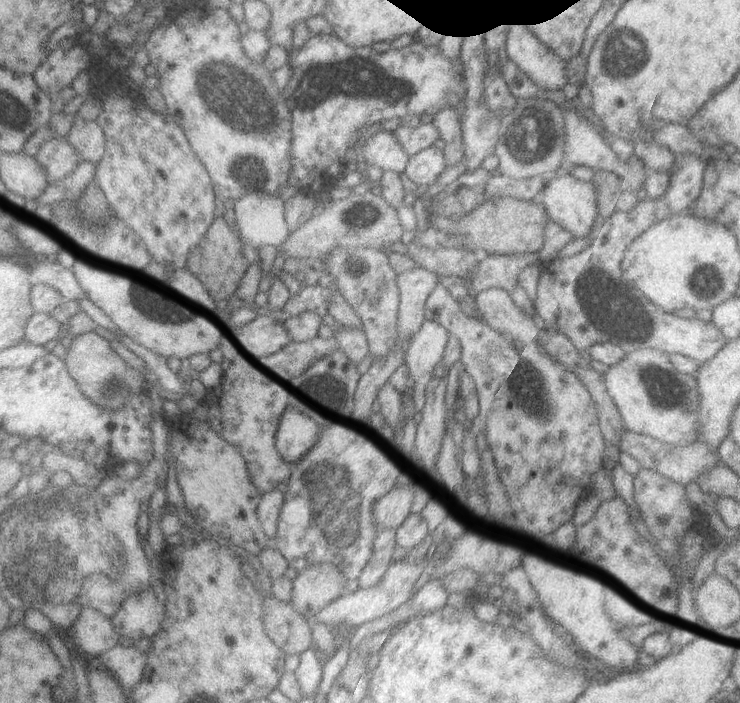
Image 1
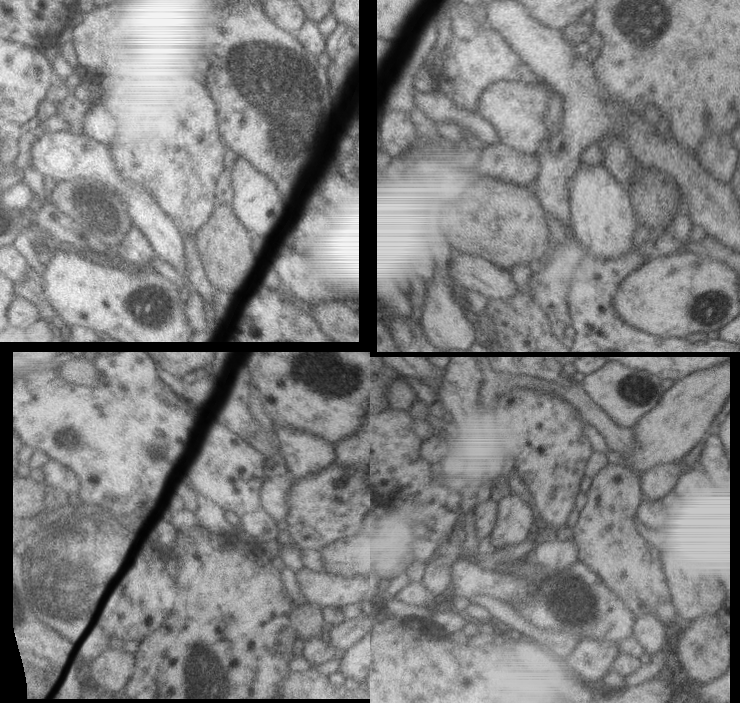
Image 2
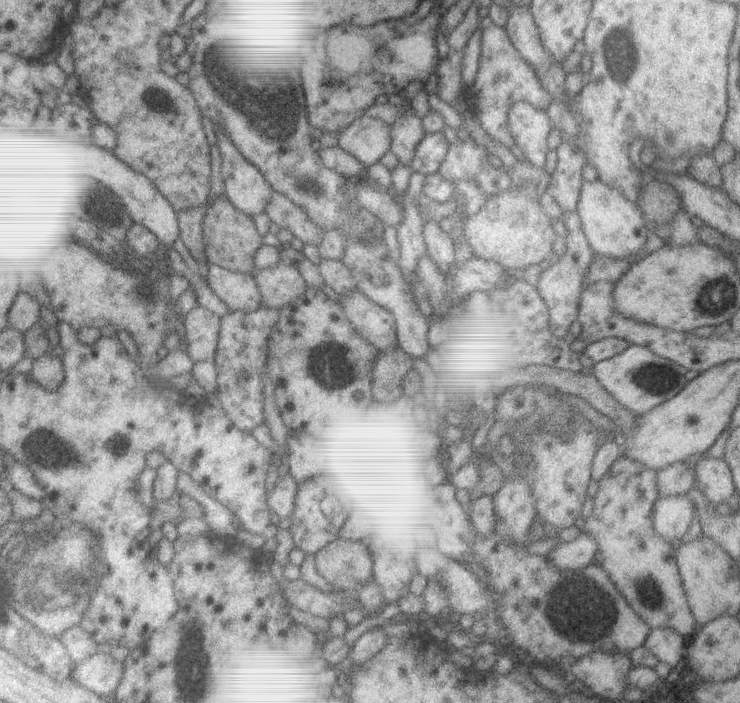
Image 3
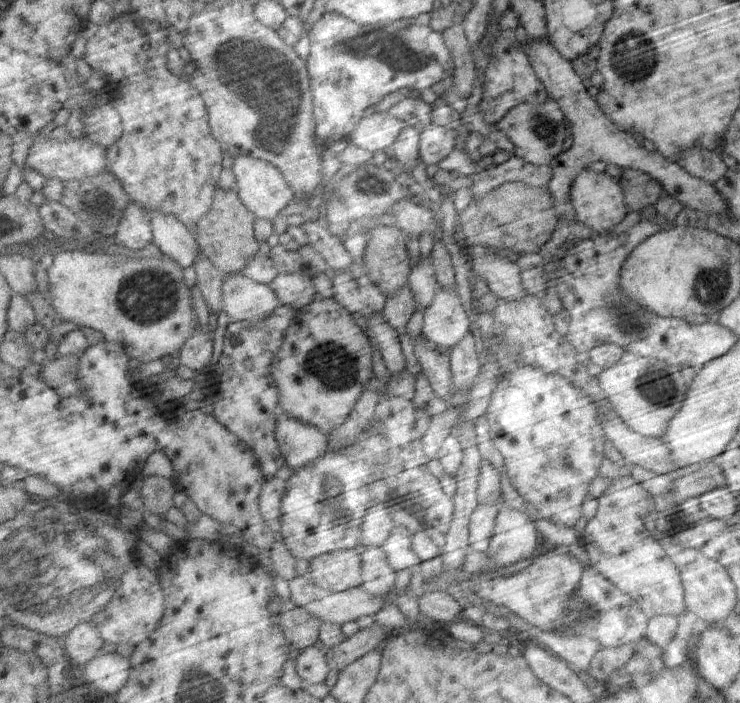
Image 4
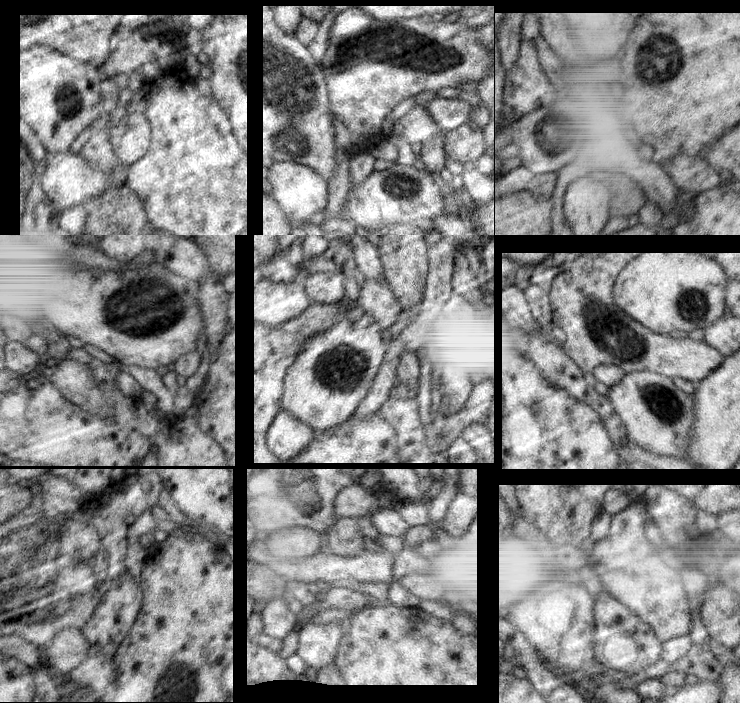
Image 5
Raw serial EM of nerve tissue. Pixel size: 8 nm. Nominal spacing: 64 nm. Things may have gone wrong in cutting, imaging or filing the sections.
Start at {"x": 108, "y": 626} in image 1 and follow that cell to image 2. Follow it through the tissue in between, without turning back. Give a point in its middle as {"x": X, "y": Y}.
{"x": 93, "y": 641}

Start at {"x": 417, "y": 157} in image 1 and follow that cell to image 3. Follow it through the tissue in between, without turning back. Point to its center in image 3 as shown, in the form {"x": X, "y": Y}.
{"x": 431, "y": 153}

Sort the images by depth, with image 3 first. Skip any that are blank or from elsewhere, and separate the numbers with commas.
3, 2, 4, 5, 1

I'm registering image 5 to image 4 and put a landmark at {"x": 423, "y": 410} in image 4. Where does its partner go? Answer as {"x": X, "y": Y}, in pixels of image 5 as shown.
{"x": 434, "y": 411}

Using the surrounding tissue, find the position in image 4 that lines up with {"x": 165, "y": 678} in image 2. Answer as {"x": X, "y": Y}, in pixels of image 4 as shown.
{"x": 156, "y": 686}

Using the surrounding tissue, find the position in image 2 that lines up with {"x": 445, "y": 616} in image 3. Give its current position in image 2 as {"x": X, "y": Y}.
{"x": 440, "y": 602}

